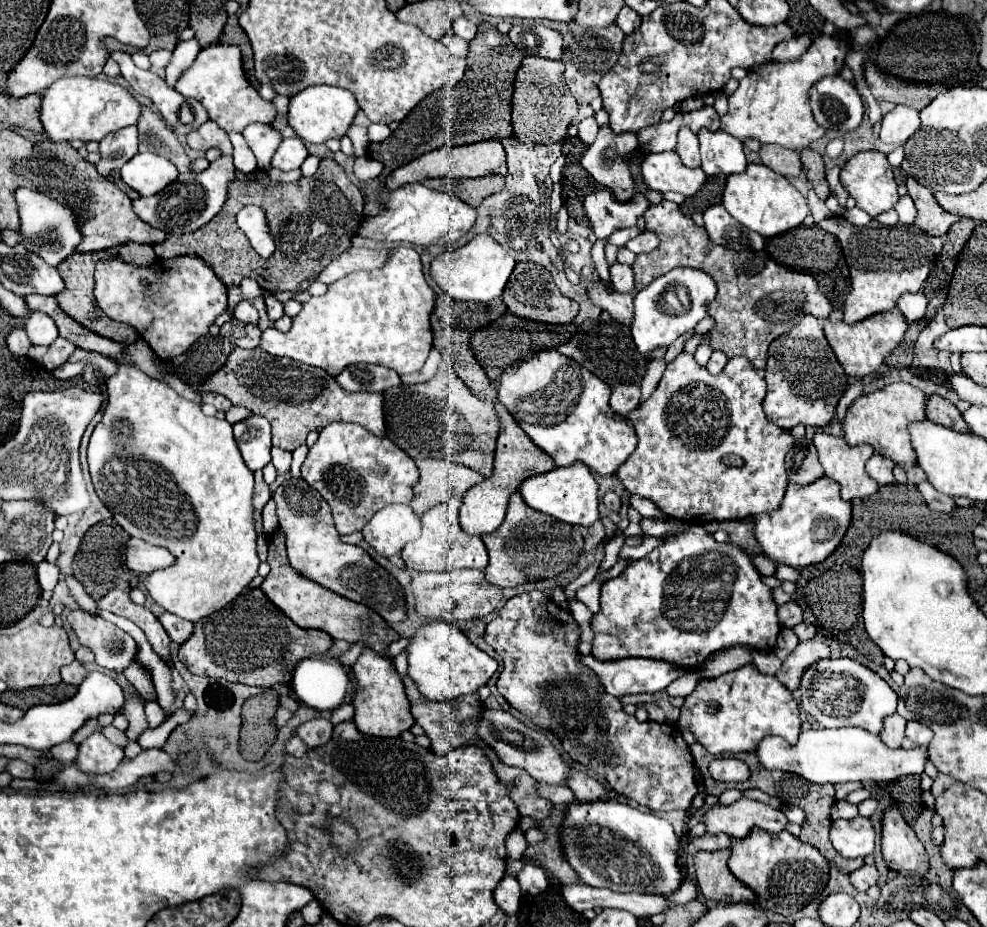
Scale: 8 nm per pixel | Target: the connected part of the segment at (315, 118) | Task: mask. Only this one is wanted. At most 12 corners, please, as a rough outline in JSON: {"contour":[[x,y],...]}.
{"contour":[[306,87],[290,99],[288,123],[306,143],[346,135],[356,97]]}

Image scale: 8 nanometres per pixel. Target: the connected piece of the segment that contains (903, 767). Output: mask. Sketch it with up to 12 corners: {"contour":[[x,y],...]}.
{"contour":[[860,727],[766,737],[766,769],[810,783],[920,775],[926,747],[890,749]]}

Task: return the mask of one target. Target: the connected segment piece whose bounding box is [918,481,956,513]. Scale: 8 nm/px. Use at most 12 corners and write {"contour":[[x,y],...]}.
{"contour":[[928,481],[918,485],[928,509],[952,513],[954,499],[936,491]]}

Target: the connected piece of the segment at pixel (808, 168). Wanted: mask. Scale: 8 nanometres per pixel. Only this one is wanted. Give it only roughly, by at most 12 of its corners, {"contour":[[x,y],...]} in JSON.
{"contour":[[802,149],[804,173],[816,195],[830,195],[822,155],[814,149]]}

